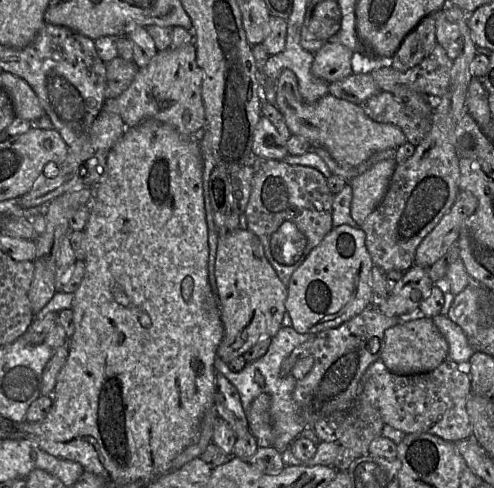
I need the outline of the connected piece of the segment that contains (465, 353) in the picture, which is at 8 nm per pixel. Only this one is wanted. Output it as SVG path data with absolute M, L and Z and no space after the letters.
M439 314L431 319L448 343L446 360L454 361L465 367L476 351L468 342L468 338L462 328L453 323L447 316Z

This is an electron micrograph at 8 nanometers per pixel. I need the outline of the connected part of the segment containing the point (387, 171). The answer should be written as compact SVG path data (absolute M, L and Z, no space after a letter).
M395 159L382 160L350 181L352 201L350 214L358 226L383 200L395 171Z

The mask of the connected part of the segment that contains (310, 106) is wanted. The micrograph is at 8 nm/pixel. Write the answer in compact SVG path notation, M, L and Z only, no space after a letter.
M290 69L281 72L276 89L276 107L282 113L291 134L307 139L311 143L311 149L326 149L340 164L357 166L376 152L397 149L406 142L406 137L398 126L372 120L358 104L330 94L314 103L307 103L299 92L297 77Z

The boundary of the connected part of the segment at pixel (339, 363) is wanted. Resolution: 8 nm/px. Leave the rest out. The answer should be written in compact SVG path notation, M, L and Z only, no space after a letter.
M367 307L360 314L354 316L336 328L324 330L314 336L312 356L314 365L310 372L301 380L296 382L293 399L296 402L300 414L308 425L314 424L336 411L349 411L358 399L359 382L368 367L380 357L380 350L384 332L395 325L401 319L389 317L381 313L377 307Z

